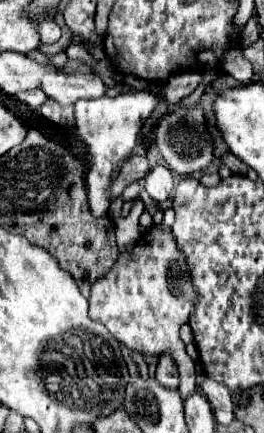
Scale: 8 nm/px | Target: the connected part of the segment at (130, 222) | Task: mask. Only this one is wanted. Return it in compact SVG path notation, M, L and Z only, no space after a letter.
M137 200L129 212L129 216L115 220L115 230L117 230L117 246L121 254L129 254L131 248L135 248L139 236L141 236L141 226L139 226L139 216L143 214L143 202Z

